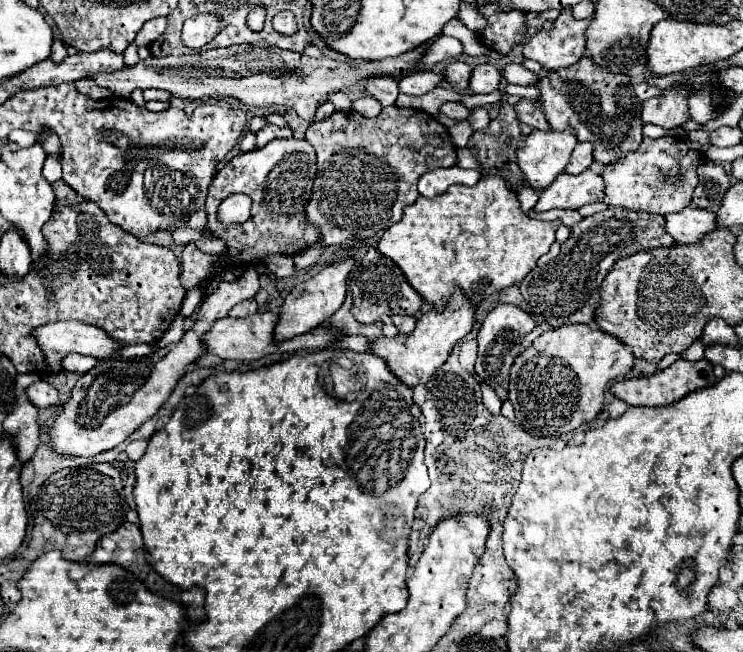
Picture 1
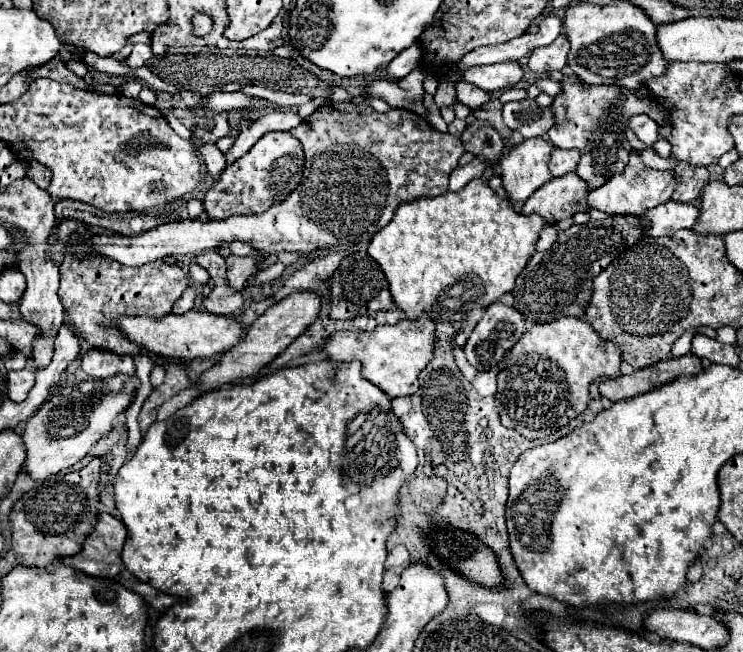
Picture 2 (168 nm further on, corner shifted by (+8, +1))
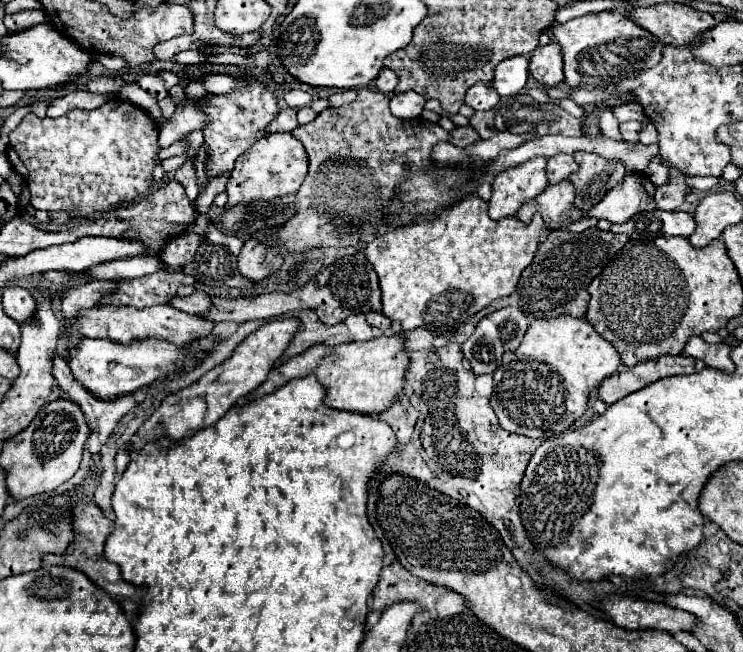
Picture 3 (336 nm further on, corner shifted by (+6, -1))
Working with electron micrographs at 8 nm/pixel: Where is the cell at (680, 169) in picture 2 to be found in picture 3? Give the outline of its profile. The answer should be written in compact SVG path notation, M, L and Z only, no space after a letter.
M669 171L669 181L655 191L655 201L657 207L663 211L677 211L691 187L687 185L687 179L679 171Z

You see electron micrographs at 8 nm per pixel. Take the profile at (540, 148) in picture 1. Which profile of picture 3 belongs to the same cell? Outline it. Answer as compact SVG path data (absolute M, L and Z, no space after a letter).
M535 157L527 163L501 171L495 177L489 201L491 219L515 215L523 203L537 197L549 185L545 177L545 161L545 157Z

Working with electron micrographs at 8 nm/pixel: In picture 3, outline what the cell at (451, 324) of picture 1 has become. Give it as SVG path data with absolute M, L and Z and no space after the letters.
M401 333L393 335L381 335L369 341L349 341L349 343L339 343L339 345L325 345L317 343L305 349L303 353L287 359L283 365L275 367L267 381L257 387L249 399L267 395L275 389L279 389L283 383L295 377L305 377L305 375L317 375L319 383L327 389L327 403L335 409L351 409L359 413L381 413L389 409L393 403L397 403L399 393L405 387L405 373L409 367L409 353L405 349L405 337Z

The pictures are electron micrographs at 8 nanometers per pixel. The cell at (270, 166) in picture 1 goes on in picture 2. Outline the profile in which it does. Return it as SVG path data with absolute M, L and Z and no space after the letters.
M285 131L263 135L247 155L225 167L221 177L205 195L205 211L213 219L227 219L233 215L255 215L267 211L275 201L285 199L301 181L303 153L301 143Z

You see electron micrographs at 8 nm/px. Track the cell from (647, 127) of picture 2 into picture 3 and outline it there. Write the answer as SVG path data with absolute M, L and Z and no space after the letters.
M627 121L627 123L621 123L619 129L621 129L623 139L639 139L641 123L639 123L639 121Z

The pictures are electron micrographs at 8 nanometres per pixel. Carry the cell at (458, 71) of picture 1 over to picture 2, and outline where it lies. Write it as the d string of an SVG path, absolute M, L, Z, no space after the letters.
M461 79L461 81L457 81L457 101L467 105L469 109L479 109L491 101L491 93Z

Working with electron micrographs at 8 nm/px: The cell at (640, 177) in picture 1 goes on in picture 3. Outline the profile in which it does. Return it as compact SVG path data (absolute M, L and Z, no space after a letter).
M627 173L623 183L613 187L587 215L595 219L607 219L609 223L625 223L639 211L655 209L653 183L639 173Z

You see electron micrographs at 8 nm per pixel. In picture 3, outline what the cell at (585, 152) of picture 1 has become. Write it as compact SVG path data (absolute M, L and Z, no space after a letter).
M559 153L559 155L551 157L551 159L547 159L547 179L549 179L551 185L567 179L575 171L577 171L577 163L575 163L573 155Z

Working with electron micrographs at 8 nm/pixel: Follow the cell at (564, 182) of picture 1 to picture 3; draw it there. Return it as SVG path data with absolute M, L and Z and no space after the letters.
M565 179L563 183L549 185L541 195L525 203L517 211L517 217L523 223L529 223L533 213L541 213L545 227L549 231L565 229L569 223L579 221L583 217L583 211L577 209L573 201L575 201L575 187L569 179Z

